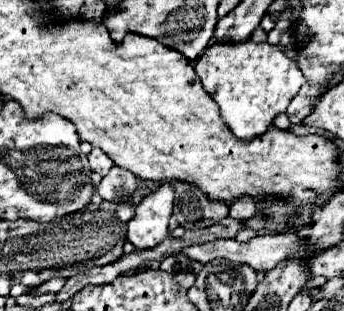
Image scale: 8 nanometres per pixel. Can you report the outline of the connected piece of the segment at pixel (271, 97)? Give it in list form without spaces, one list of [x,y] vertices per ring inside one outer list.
[[[243,40],[237,44],[213,42],[193,64],[203,88],[221,108],[223,122],[241,140],[251,140],[263,134],[279,112],[285,112],[291,98],[305,84],[299,66],[279,48],[269,42]]]

